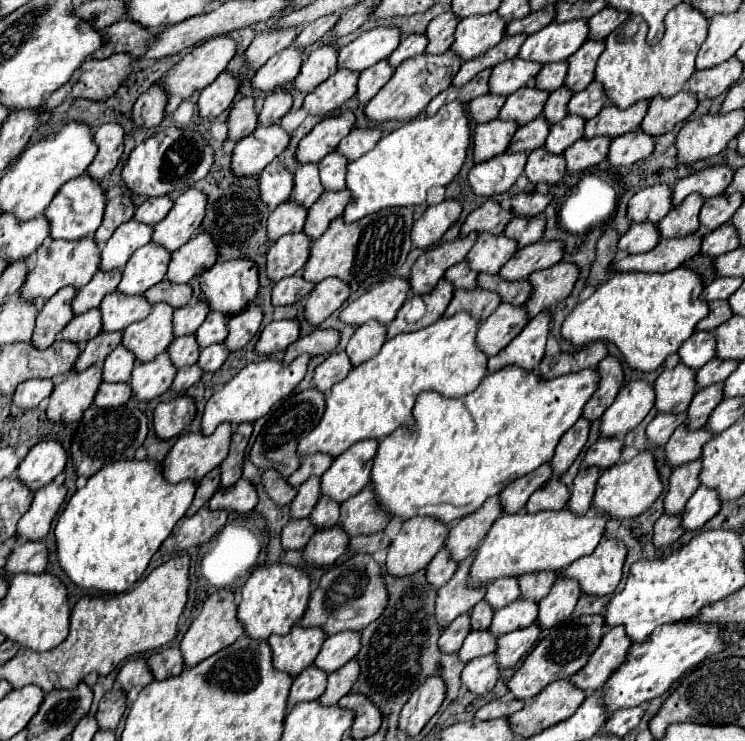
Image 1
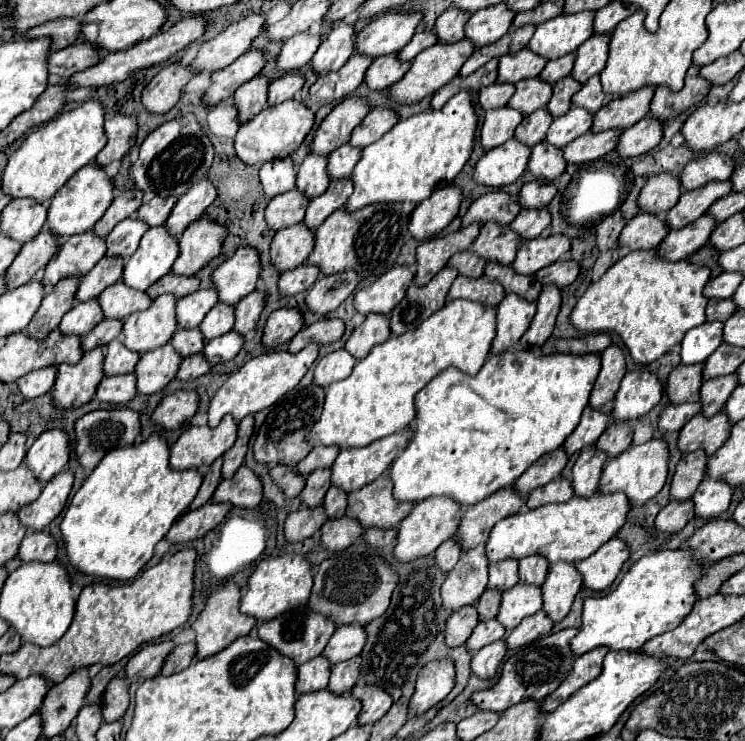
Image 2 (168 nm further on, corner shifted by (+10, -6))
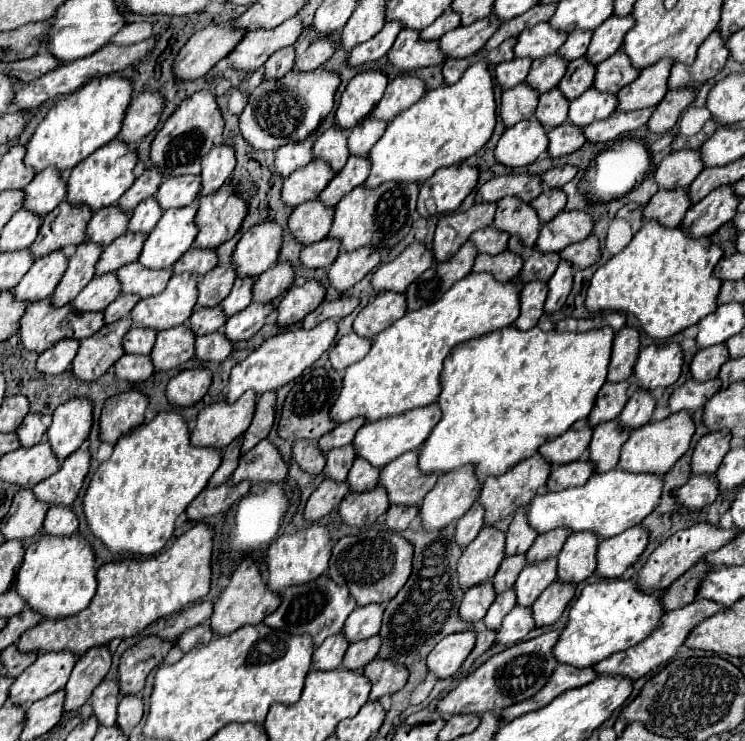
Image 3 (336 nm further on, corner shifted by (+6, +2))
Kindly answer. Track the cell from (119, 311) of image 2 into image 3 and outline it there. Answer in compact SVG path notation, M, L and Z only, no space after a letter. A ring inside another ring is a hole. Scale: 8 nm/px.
M131 262L125 264L119 272L117 272L119 280L121 280L121 290L125 294L139 294L141 298L159 294L165 290L169 278L173 276L171 268L165 268L165 272L153 272L151 268L141 268L139 262Z

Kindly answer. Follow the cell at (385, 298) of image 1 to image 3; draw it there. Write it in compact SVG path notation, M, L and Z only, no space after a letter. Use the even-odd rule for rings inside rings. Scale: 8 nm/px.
M423 242L409 244L395 260L385 262L373 274L373 290L405 292L407 286L433 264L433 252Z

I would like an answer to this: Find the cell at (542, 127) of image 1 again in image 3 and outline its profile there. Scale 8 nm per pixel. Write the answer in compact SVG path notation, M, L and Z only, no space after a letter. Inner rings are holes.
M557 88L539 96L539 106L537 106L535 116L547 130L563 124L569 116L567 112L569 112L569 100L565 96L561 96L561 92L557 92Z

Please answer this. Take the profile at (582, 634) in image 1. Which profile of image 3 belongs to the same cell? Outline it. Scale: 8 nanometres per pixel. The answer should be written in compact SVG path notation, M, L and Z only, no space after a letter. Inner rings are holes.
M547 632L533 640L523 640L483 662L477 670L467 674L445 698L441 698L435 710L441 716L453 714L483 714L483 712L501 712L503 708L517 704L521 700L537 694L545 682L551 678L557 668L557 660L553 658L553 646L559 638L559 632Z

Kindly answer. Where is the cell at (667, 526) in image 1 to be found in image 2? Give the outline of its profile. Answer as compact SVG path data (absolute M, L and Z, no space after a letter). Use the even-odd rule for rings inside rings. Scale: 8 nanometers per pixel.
M691 500L669 502L657 514L655 528L663 534L675 534L675 532L683 530L683 526L689 522L689 518L693 518L693 502Z

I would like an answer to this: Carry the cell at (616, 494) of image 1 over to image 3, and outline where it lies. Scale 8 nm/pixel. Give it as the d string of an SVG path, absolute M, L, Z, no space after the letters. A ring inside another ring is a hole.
M687 410L669 414L663 420L649 422L631 432L629 440L621 448L619 466L627 472L649 472L649 474L665 474L687 450L691 444L691 436L695 434L693 418Z

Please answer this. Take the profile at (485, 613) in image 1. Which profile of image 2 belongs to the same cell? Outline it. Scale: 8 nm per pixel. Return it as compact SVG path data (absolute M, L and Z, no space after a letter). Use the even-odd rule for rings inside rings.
M485 590L477 602L477 612L479 612L479 622L483 620L491 620L497 616L499 610L499 602L501 602L501 594L493 592L493 590Z

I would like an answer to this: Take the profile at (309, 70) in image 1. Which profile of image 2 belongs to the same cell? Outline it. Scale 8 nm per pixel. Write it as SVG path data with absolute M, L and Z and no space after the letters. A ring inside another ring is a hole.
M335 24L333 30L321 40L315 56L311 58L313 72L317 76L329 74L339 70L353 54L353 26L349 24Z

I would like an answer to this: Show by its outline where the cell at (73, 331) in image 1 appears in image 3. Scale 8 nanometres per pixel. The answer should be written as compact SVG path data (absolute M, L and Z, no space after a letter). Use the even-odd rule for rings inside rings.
M101 274L95 276L73 300L73 306L79 312L93 312L93 310L105 310L109 302L113 302L121 294L121 282L117 280L117 274Z

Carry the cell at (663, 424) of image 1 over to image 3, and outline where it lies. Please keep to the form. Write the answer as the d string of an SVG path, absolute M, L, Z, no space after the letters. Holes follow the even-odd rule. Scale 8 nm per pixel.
M687 380L683 386L675 388L675 392L669 398L669 408L671 412L677 410L697 410L703 408L705 402L721 388L721 380L709 380L709 382L695 382L695 380Z

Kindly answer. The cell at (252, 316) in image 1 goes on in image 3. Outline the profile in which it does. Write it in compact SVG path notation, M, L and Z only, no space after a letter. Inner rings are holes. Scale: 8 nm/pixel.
M277 262L273 268L257 276L253 286L253 300L255 302L271 302L277 296L285 294L291 284L295 282L295 268L293 264Z

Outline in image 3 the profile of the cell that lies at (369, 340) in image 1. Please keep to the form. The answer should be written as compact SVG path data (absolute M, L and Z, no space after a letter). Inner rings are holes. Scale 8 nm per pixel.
M383 292L377 294L373 302L369 302L355 318L353 330L373 340L385 326L393 324L393 320L399 320L407 312L405 308L405 294L397 292Z

